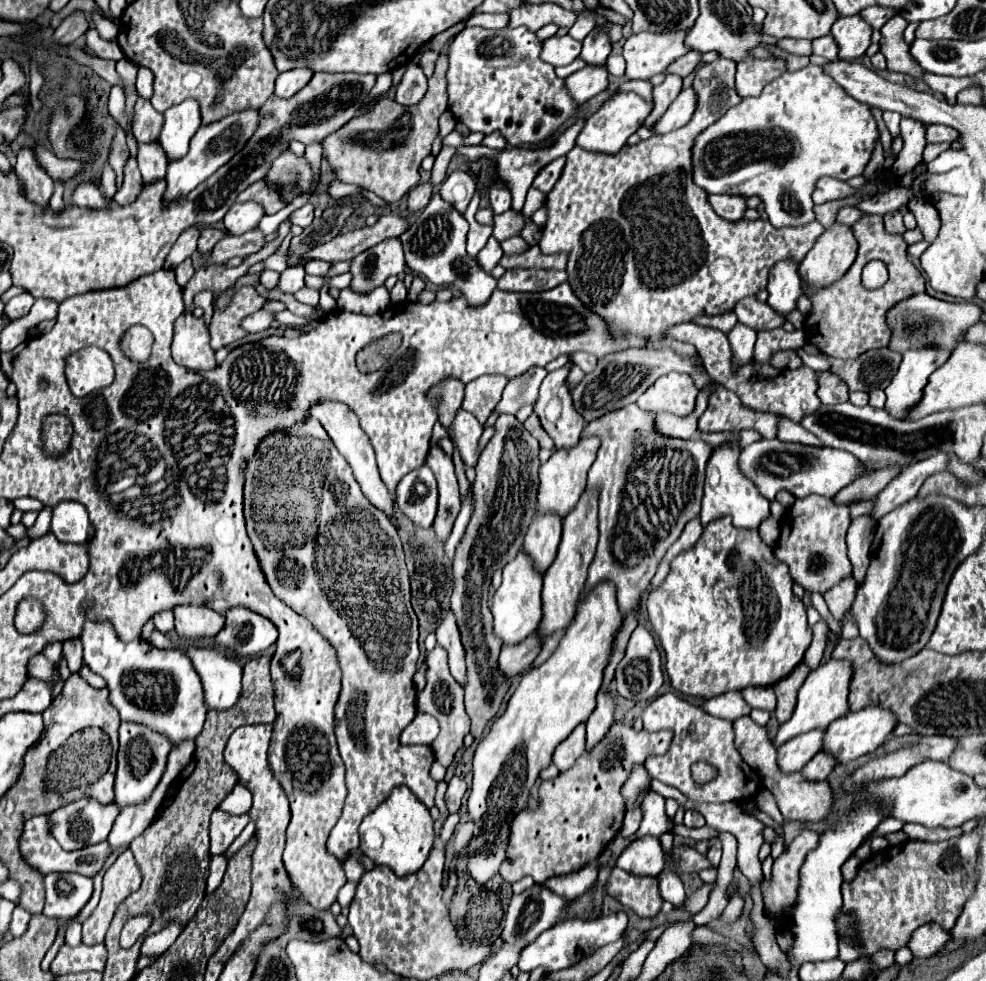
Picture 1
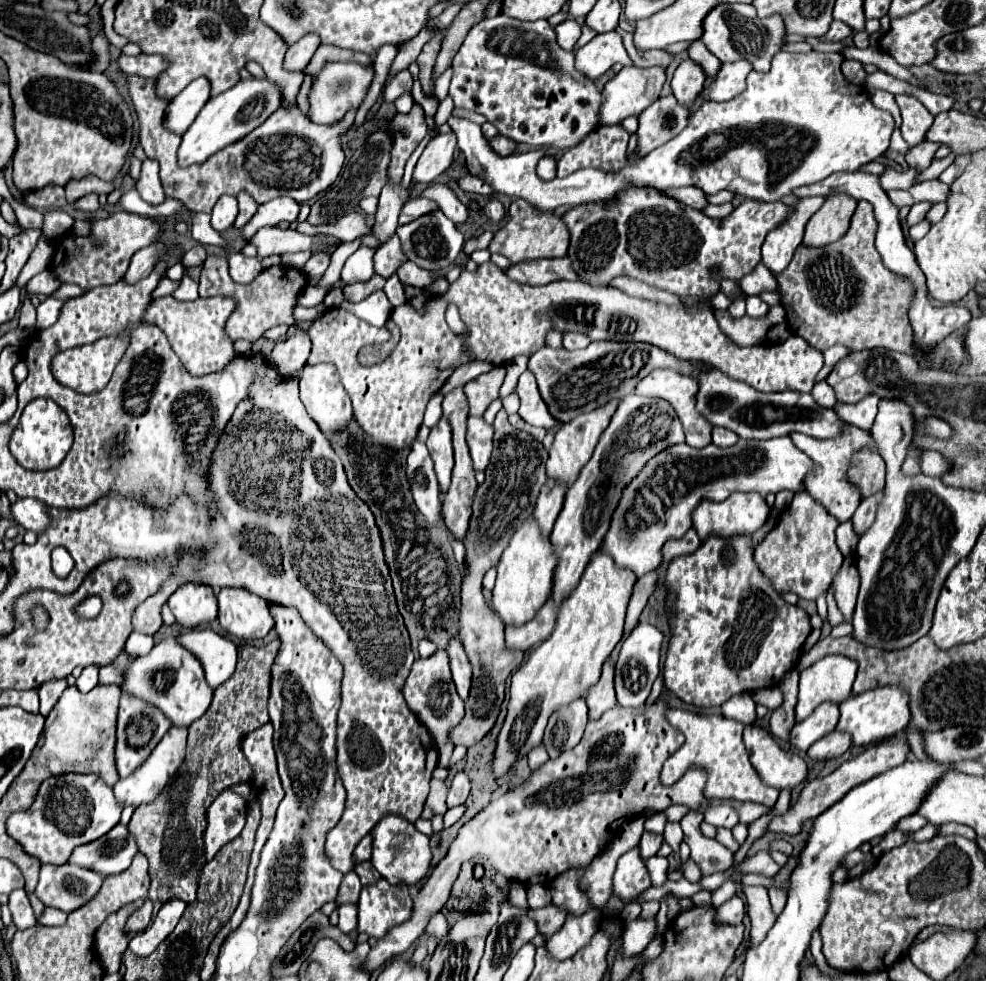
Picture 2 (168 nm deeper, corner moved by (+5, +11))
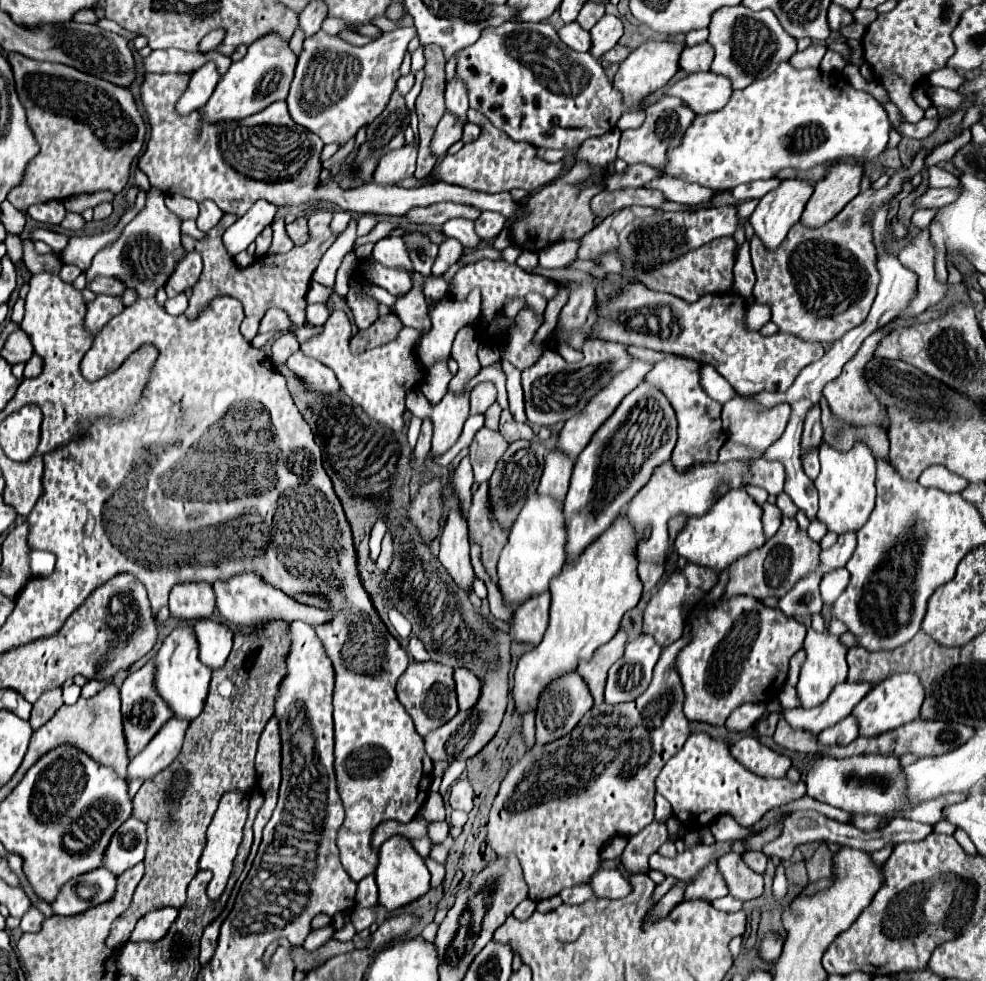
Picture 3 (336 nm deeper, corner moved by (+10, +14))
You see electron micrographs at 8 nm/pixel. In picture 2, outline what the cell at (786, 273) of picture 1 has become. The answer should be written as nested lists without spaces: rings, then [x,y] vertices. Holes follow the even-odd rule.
[[[820,196],[799,199],[795,205],[791,205],[791,215],[779,227],[767,233],[767,239],[761,247],[761,257],[769,271],[781,273],[789,265],[795,249],[803,241],[807,221],[823,205],[823,201],[825,197]]]

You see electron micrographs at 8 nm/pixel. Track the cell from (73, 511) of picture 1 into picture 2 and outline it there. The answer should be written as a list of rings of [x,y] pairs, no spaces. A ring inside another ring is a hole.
[[[19,499],[11,505],[11,519],[15,523],[19,523],[23,529],[29,531],[43,531],[49,525],[49,517],[47,517],[47,509],[45,505],[41,505],[41,501],[35,499]]]

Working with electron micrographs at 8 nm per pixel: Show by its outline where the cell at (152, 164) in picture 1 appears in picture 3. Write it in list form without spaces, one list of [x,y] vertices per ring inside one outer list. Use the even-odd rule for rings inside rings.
[[[150,186],[150,190],[146,192],[146,206],[124,228],[114,244],[106,246],[94,256],[92,266],[84,274],[88,282],[98,276],[116,276],[128,288],[136,288],[140,298],[150,298],[160,286],[166,284],[168,276],[182,256],[184,248],[180,244],[180,220],[166,208],[164,194],[158,188]]]

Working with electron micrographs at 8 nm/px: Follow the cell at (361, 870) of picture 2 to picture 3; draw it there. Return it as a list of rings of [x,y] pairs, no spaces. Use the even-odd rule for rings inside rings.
[[[370,874],[362,882],[356,884],[356,906],[360,908],[370,908],[372,904],[378,902],[378,888],[374,882],[374,876]]]

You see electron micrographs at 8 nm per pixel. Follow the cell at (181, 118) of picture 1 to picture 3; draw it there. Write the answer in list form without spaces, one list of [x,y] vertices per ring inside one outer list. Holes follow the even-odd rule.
[[[206,62],[202,68],[192,72],[188,88],[176,104],[176,112],[186,116],[186,114],[192,114],[198,108],[202,108],[208,102],[210,94],[214,92],[218,80],[220,80],[220,74],[212,62]]]

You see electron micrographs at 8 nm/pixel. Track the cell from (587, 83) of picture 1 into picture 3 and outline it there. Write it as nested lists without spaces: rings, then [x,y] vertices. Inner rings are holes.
[[[604,14],[596,26],[590,30],[590,54],[600,60],[610,48],[616,46],[616,42],[622,36],[622,22],[616,16]]]

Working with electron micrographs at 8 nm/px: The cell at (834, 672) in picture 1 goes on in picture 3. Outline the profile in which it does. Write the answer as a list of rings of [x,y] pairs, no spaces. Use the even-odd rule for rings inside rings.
[[[808,628],[803,648],[806,650],[808,658],[802,664],[802,672],[800,672],[800,680],[796,684],[796,692],[798,692],[802,708],[814,708],[814,706],[822,704],[830,696],[830,692],[832,692],[832,688],[836,684],[840,684],[840,682],[846,680],[846,674],[848,674],[846,646],[840,644],[838,636],[832,636],[828,632],[820,634],[820,632]]]

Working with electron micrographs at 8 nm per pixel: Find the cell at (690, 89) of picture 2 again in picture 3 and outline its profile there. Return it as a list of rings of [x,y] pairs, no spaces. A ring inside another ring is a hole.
[[[708,42],[692,46],[692,48],[684,48],[680,54],[680,68],[686,74],[698,74],[698,72],[708,72],[710,70],[710,62],[712,62],[712,48]]]

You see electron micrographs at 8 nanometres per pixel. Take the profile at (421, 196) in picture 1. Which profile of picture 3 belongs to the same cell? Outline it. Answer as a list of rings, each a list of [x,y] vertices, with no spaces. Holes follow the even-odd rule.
[[[444,114],[440,124],[436,126],[434,138],[430,142],[430,156],[434,158],[442,158],[446,156],[448,148],[458,142],[462,138],[462,126],[458,124],[458,120],[452,114]]]

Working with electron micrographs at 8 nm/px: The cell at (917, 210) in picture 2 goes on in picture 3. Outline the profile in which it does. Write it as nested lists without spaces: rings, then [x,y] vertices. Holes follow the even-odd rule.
[[[928,188],[922,196],[916,198],[916,208],[942,208],[958,198],[958,190],[952,188]]]

